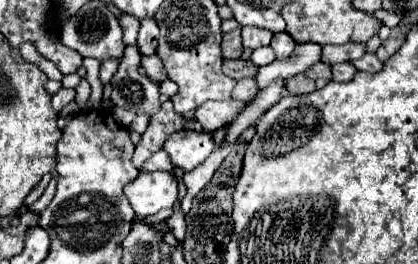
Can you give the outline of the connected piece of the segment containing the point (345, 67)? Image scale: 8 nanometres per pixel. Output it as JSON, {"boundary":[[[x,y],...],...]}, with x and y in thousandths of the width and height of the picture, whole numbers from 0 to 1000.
{"boundary":[[[797,242],[792,273],[797,273],[792,303],[801,303],[801,311],[835,311],[849,288],[854,265],[840,242]]]}

